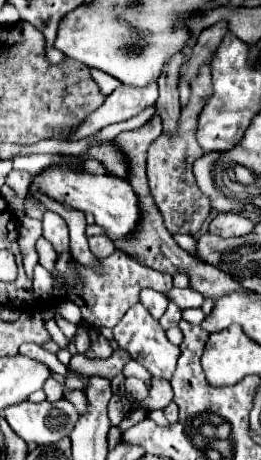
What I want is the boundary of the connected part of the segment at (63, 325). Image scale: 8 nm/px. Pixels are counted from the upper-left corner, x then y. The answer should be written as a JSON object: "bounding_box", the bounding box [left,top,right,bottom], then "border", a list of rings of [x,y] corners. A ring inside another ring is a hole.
{"bounding_box":[55,315,77,345],"border":[[[55,315],[55,321],[57,321],[59,329],[65,333],[65,337],[67,337],[67,343],[71,345],[71,341],[73,341],[73,337],[75,337],[75,331],[77,331],[77,327],[75,327],[75,325],[71,325],[69,321],[65,321],[61,315]]]}

